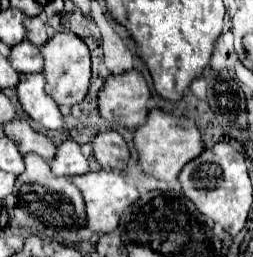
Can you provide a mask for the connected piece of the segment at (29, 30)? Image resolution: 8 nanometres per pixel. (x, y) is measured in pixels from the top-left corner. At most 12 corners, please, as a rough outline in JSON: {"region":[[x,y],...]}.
{"region":[[40,17],[24,21],[26,39],[42,47],[48,41],[48,25]]}

